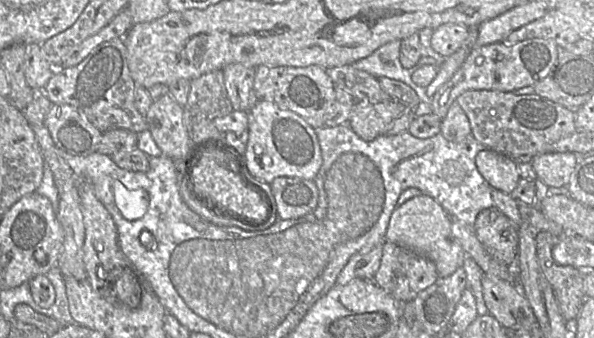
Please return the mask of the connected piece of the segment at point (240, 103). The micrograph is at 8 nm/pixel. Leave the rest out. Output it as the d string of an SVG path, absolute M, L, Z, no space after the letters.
M230 64L221 71L233 109L248 112L259 101L254 90L256 68L242 64Z

